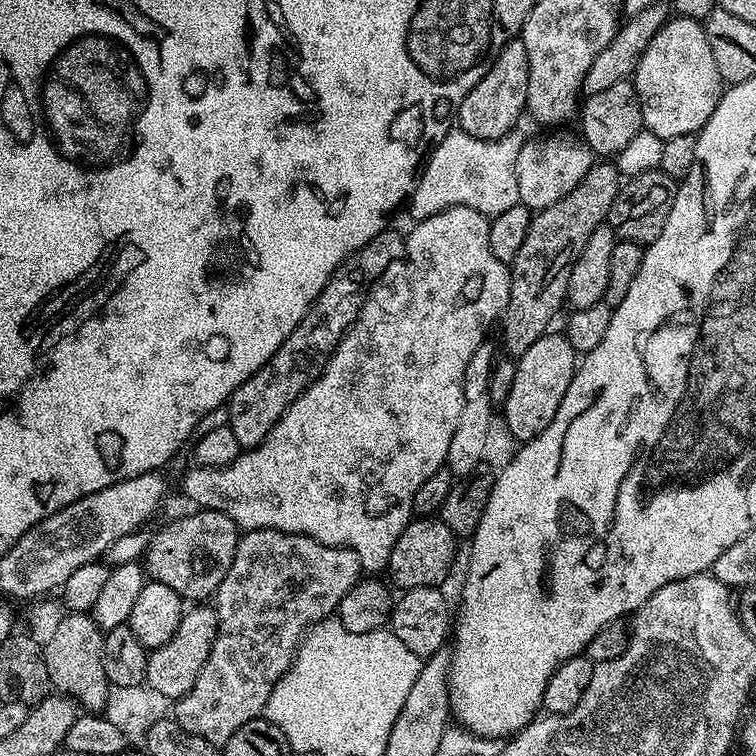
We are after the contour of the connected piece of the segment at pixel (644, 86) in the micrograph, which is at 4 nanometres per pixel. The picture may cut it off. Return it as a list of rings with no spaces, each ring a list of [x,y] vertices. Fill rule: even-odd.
[[[685,16],[667,20],[660,32],[650,38],[631,81],[640,103],[640,119],[647,131],[662,141],[678,138],[678,134],[699,133],[710,114],[714,114],[722,91],[718,66],[714,66],[714,54],[710,54],[703,23]]]

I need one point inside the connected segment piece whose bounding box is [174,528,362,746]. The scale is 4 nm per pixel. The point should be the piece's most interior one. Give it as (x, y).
(280, 585)

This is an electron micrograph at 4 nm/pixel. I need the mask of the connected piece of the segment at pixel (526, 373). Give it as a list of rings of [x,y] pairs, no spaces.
[[[545,332],[534,346],[530,346],[516,360],[514,382],[510,394],[504,400],[504,424],[516,442],[533,440],[558,414],[562,398],[566,398],[566,386],[570,386],[572,375],[578,367],[578,353],[570,346],[567,335],[558,332]]]

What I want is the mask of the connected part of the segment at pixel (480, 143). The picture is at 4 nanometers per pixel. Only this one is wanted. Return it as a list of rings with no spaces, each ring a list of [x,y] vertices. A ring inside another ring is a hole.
[[[449,130],[446,138],[435,144],[423,161],[416,188],[406,204],[406,209],[408,208],[409,214],[413,216],[411,219],[419,222],[454,206],[470,206],[470,210],[478,210],[483,216],[491,218],[510,210],[510,206],[519,204],[516,167],[518,153],[522,150],[525,139],[525,133],[520,133],[520,130],[507,132],[497,140],[479,140],[465,132]]]

